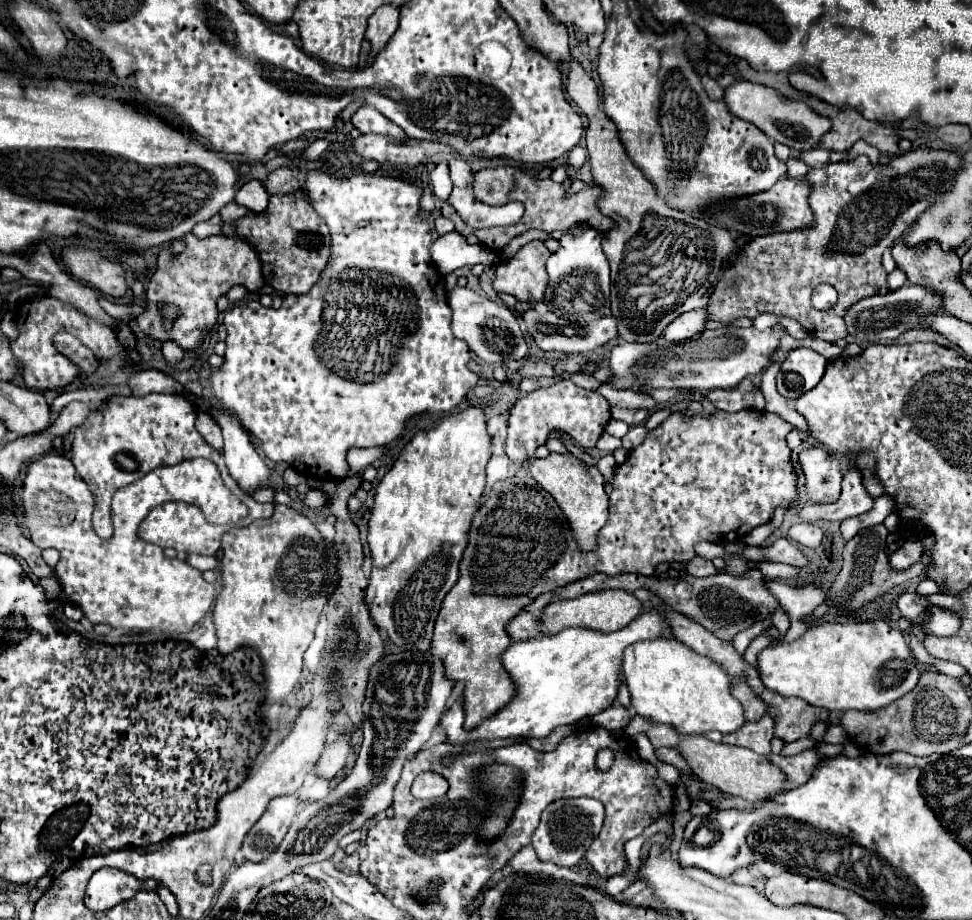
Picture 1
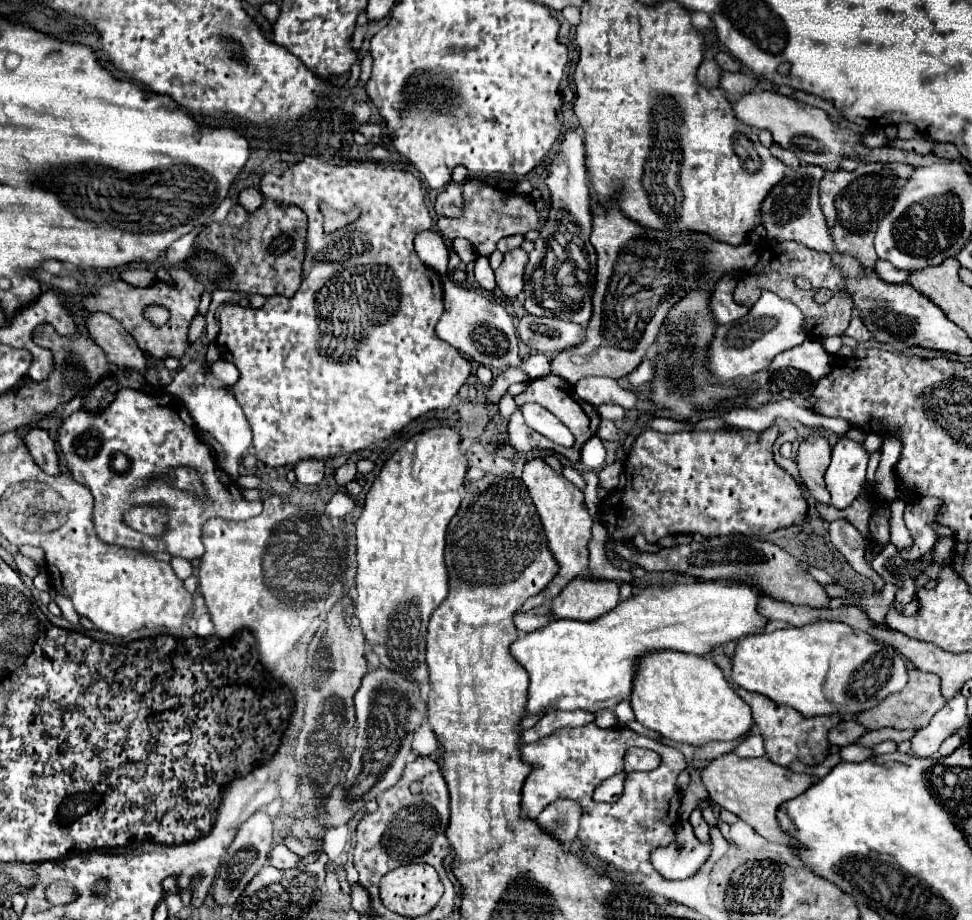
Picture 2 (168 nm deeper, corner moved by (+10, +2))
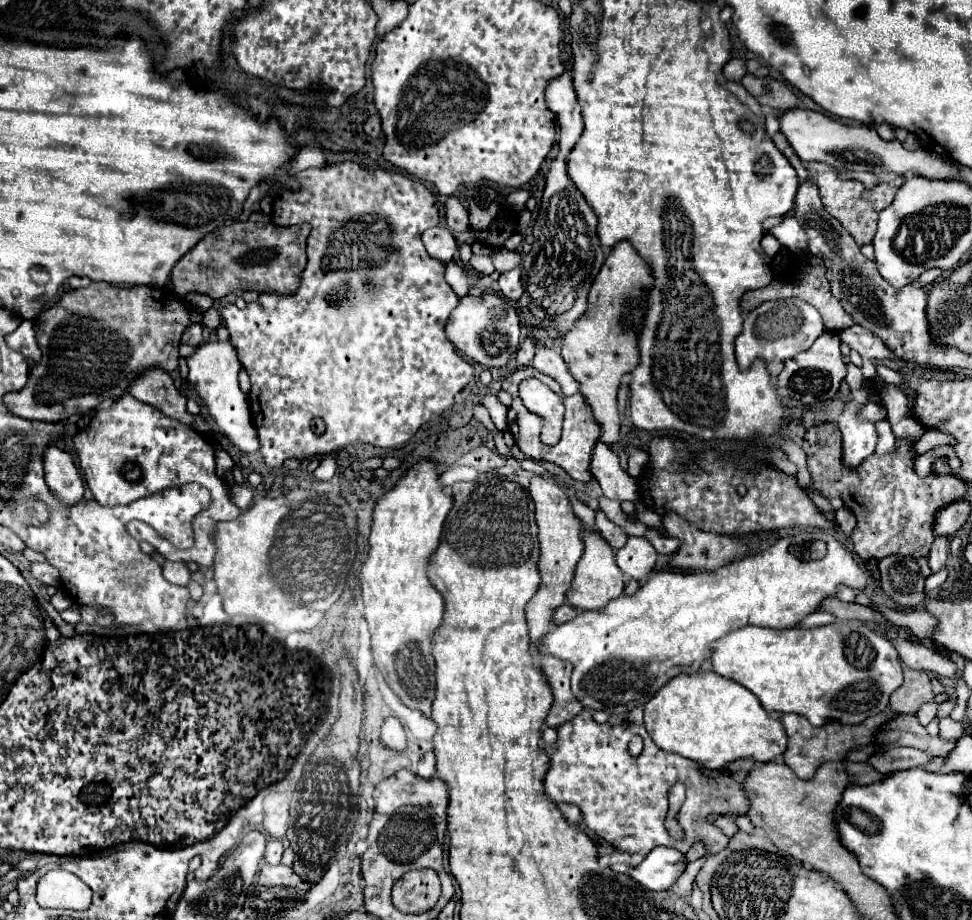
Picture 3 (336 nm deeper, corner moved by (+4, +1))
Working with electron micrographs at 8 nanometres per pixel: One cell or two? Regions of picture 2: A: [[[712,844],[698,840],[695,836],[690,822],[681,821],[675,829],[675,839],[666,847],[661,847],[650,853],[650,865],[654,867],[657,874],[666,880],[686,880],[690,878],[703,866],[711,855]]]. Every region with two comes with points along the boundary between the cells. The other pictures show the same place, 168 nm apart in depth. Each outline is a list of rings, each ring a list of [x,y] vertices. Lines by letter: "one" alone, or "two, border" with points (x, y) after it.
A: one

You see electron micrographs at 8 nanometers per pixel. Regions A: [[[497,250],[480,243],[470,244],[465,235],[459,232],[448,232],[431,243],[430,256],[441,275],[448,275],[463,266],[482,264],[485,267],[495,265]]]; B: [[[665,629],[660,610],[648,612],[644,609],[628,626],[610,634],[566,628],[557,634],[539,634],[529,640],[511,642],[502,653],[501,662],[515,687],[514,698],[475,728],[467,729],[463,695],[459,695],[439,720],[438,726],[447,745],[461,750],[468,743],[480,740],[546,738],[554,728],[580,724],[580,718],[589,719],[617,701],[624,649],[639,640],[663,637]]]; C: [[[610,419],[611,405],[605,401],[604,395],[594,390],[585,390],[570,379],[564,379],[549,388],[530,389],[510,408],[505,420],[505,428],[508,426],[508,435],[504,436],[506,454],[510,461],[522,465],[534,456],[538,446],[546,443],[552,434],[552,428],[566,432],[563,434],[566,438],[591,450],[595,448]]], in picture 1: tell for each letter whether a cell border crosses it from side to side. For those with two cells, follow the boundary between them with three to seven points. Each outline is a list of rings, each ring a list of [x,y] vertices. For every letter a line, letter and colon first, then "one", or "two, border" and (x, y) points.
A: one
B: one
C: one

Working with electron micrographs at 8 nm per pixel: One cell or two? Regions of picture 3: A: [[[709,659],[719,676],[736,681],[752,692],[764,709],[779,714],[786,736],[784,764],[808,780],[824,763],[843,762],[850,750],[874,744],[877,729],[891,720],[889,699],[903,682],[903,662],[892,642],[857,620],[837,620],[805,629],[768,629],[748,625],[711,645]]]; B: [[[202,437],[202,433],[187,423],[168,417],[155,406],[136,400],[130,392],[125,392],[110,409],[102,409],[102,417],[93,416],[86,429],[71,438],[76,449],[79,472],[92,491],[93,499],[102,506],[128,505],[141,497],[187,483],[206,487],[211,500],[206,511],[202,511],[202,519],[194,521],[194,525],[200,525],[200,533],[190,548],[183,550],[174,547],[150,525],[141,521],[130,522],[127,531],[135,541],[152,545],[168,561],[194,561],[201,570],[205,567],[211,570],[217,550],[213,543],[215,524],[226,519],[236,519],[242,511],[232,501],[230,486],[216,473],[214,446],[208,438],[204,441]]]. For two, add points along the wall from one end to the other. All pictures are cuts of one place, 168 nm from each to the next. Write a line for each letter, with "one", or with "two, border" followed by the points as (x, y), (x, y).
A: two, border (887, 711), (857, 723), (831, 719), (819, 726), (812, 725), (800, 714), (779, 714)
B: one

